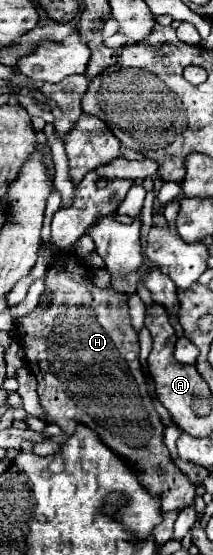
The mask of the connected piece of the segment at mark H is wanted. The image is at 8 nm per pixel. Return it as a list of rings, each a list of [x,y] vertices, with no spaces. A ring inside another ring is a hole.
[[[50,265],[46,271],[46,289],[42,297],[52,297],[48,305],[38,303],[34,311],[24,317],[16,317],[18,341],[26,353],[26,367],[38,381],[38,401],[46,411],[46,423],[58,425],[66,435],[72,435],[76,423],[84,423],[94,429],[110,449],[126,457],[138,471],[140,481],[148,487],[148,491],[160,495],[162,511],[182,511],[186,507],[194,507],[196,487],[178,471],[172,463],[170,453],[162,441],[164,425],[160,423],[158,413],[152,407],[148,397],[146,381],[140,371],[140,343],[138,331],[132,327],[128,297],[124,293],[114,293],[112,289],[94,287],[90,273],[70,273],[64,265]]]

